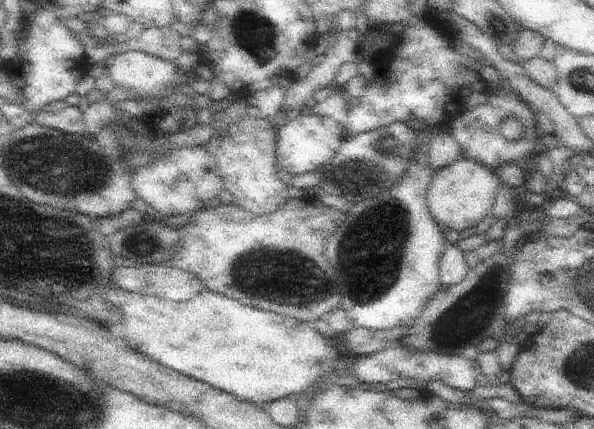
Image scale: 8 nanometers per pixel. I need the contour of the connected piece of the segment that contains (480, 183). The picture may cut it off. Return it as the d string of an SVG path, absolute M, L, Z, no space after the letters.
M462 155L452 165L435 171L427 193L430 213L445 230L461 232L476 227L492 211L500 183L503 181L495 170Z

